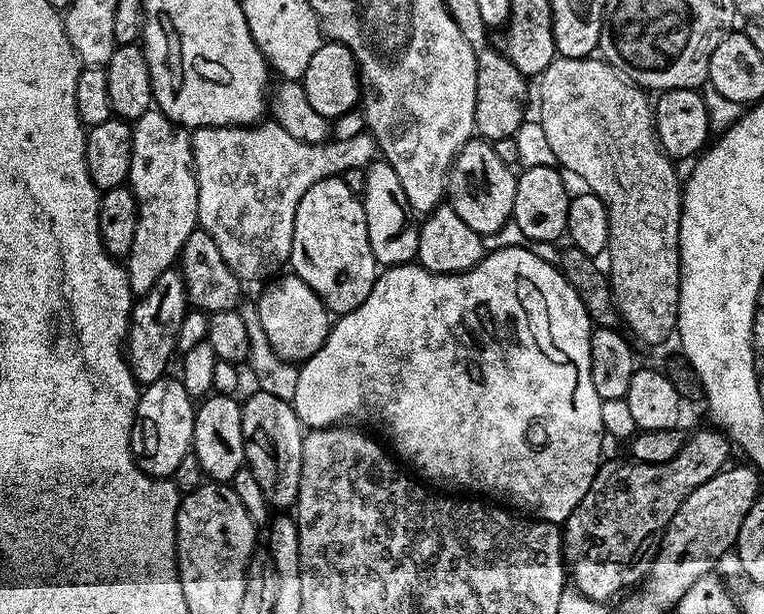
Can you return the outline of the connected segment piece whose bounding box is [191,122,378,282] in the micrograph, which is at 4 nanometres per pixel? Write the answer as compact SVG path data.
M257 122L247 126L218 126L197 128L191 133L193 166L196 170L198 188L198 210L194 213L199 227L214 238L226 266L234 270L241 282L264 280L275 277L280 267L292 258L292 235L294 214L302 194L318 181L329 176L343 177L344 172L363 170L377 159L378 147L372 133L365 130L345 141L335 138L325 144L298 142L298 138L286 134L275 122Z

